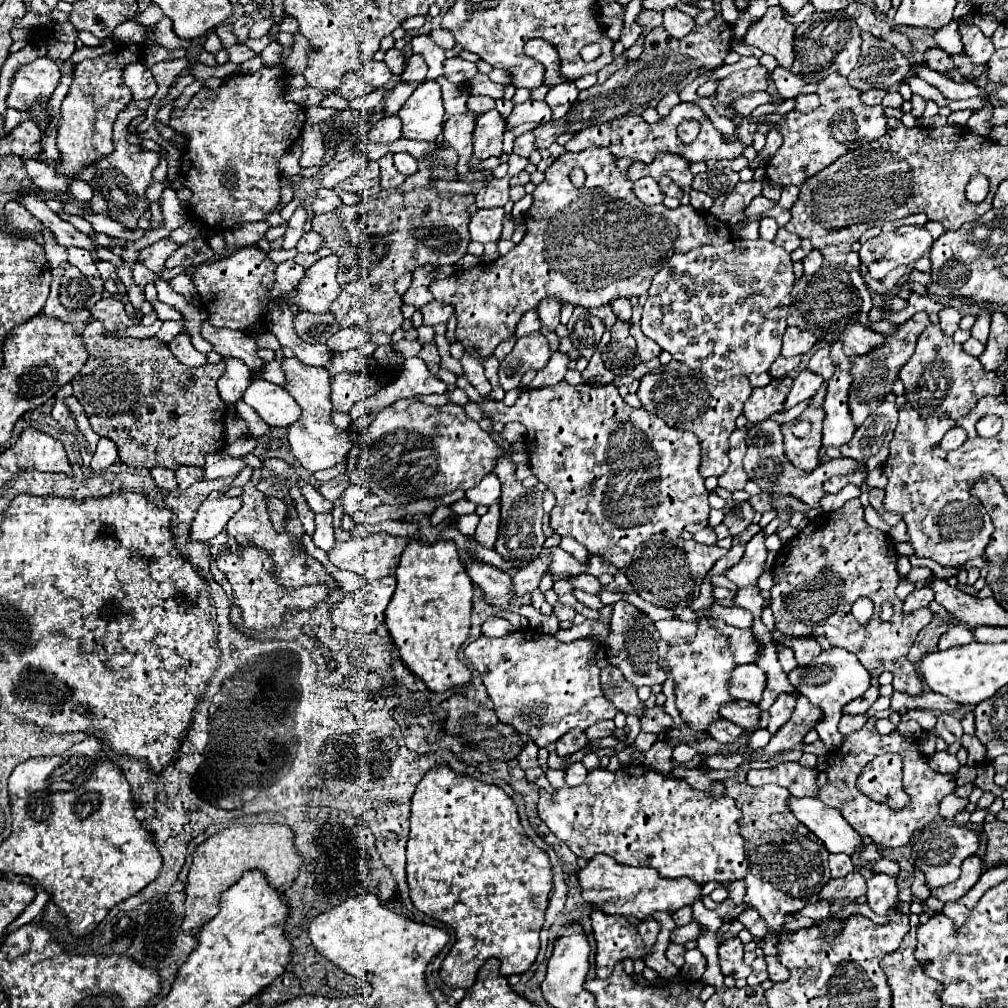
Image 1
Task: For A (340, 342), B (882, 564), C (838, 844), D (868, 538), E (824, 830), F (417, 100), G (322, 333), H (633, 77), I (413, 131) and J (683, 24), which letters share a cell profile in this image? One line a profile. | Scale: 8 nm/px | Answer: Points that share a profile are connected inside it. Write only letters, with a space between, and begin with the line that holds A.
A
B D
C E
F I
G
H
J

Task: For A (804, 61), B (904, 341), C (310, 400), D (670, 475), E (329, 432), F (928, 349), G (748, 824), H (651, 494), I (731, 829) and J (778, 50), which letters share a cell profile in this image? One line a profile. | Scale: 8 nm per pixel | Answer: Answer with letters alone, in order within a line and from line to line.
A
B
C E
D H
F
G
I
J

